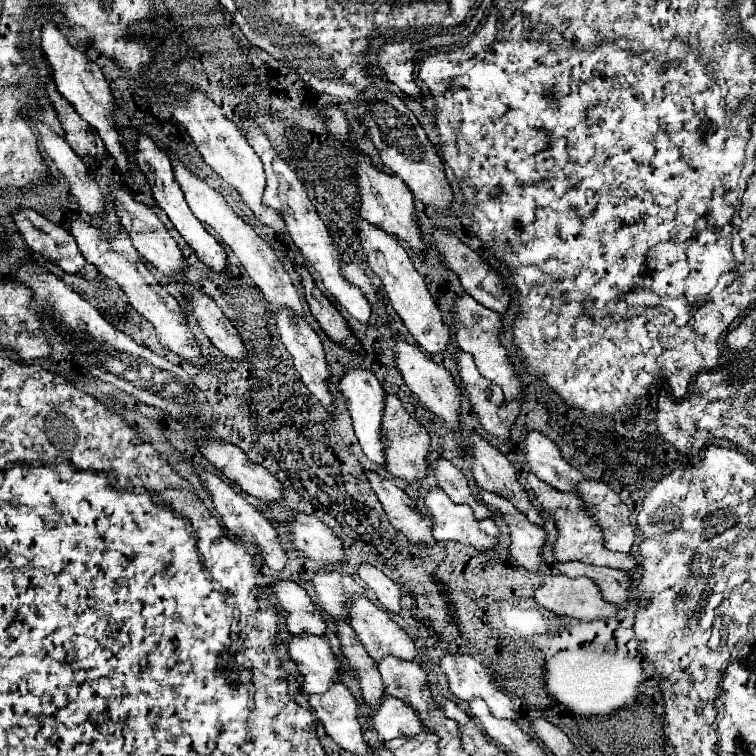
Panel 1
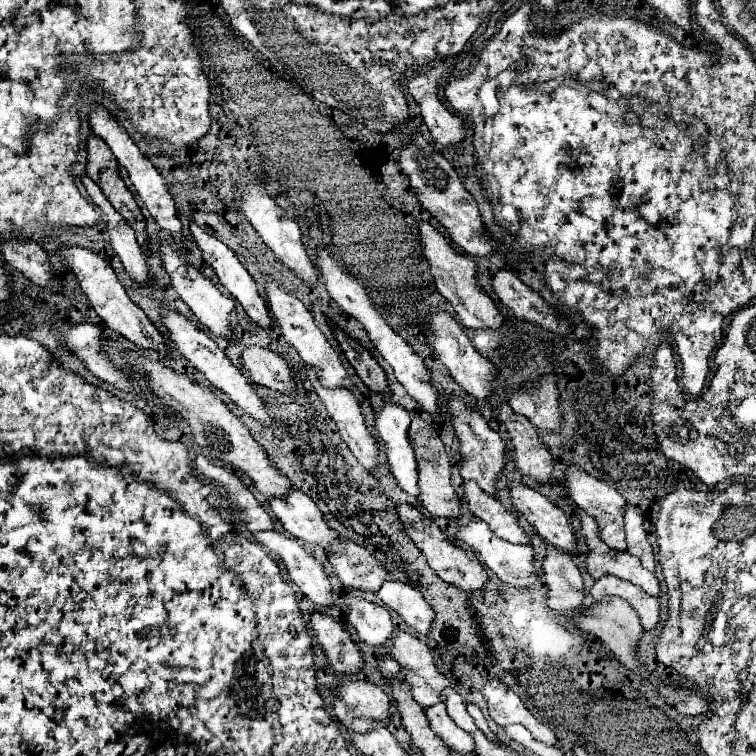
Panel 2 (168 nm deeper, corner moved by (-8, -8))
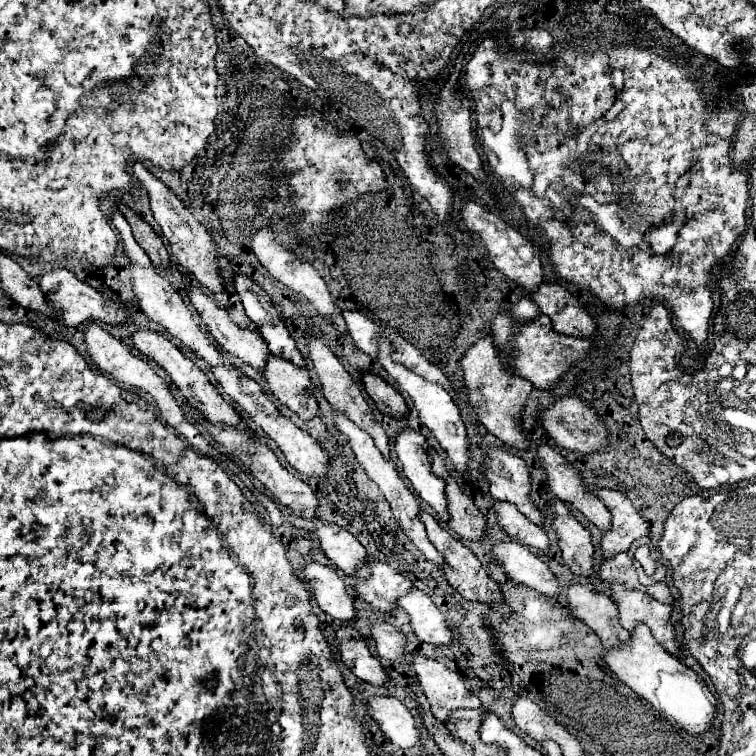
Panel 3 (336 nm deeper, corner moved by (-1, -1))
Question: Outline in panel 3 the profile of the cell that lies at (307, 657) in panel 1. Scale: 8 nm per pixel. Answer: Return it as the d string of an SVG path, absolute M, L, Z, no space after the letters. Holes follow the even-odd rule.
M372 697L368 713L380 725L380 731L398 747L410 749L420 745L422 733L416 727L412 713L394 697Z

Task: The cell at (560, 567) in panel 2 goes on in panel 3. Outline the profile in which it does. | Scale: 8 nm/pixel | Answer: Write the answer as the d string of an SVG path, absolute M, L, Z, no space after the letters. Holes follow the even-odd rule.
M576 583L566 589L566 597L570 603L570 613L596 631L606 651L614 649L616 645L630 643L630 633L620 625L618 609L612 599Z

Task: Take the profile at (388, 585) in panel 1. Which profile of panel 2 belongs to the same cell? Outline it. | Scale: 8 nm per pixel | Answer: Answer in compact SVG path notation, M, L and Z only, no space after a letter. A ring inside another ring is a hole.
M389 580L383 582L377 596L383 600L387 608L395 610L411 628L415 628L421 634L429 632L433 610L415 588L397 580Z

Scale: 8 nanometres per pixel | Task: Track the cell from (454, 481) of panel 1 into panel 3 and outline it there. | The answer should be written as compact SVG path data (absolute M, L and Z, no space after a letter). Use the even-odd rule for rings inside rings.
M494 501L494 509L498 513L498 523L500 527L514 539L518 539L524 545L530 545L538 551L548 551L550 549L550 541L548 535L544 533L542 527L534 525L532 521L528 521L512 503L502 503L502 501Z

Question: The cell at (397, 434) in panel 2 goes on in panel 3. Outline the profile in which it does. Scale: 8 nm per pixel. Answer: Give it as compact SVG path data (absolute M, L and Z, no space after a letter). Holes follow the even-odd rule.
M404 429L396 437L396 453L402 463L404 475L412 481L414 489L418 495L438 513L438 517L448 523L450 513L448 513L448 499L444 493L444 479L432 473L432 457L428 455L430 445L426 439L412 431Z

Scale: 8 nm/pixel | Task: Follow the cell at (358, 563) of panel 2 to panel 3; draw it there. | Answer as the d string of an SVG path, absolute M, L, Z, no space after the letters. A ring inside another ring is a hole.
M372 559L368 563L372 577L368 581L360 581L358 577L350 577L360 599L370 603L374 609L382 613L392 613L398 607L398 599L412 591L412 581L404 575L396 573L390 565Z

